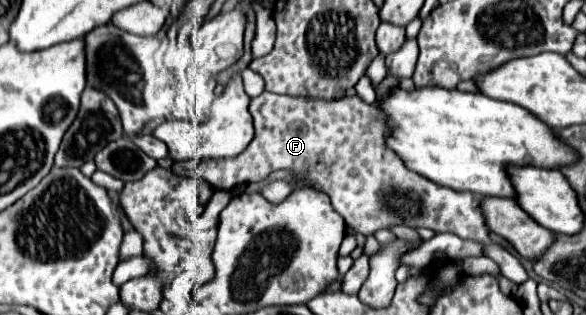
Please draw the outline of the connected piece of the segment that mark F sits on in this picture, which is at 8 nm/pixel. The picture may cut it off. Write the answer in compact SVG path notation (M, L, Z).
M264 91L250 101L250 113L254 119L254 139L250 145L236 157L226 159L206 159L206 161L176 161L172 171L182 177L198 177L210 183L214 189L230 191L236 185L260 183L272 171L288 169L296 179L306 179L308 185L326 193L332 199L332 207L344 217L346 225L362 235L374 235L378 229L390 229L394 225L408 225L412 229L428 227L436 233L454 233L462 239L482 241L486 245L486 255L496 255L498 245L488 239L488 227L480 213L480 199L468 191L452 191L440 187L430 179L406 169L396 153L392 153L384 141L388 131L384 129L384 119L374 105L364 103L358 95L340 97L334 101L310 99L310 97L292 97L276 95Z

